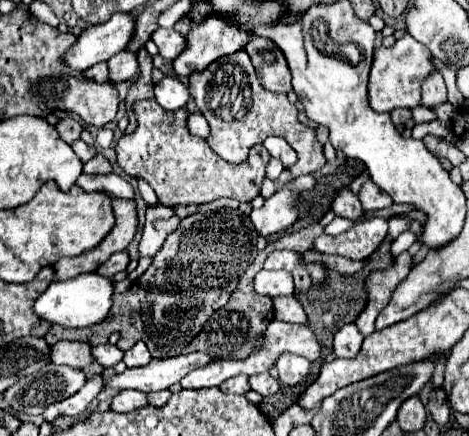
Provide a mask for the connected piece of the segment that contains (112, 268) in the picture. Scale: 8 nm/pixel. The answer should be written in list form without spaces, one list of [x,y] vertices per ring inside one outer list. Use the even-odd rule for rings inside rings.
[[[121,251],[121,253],[113,253],[103,265],[99,265],[97,273],[99,273],[101,277],[109,277],[109,279],[111,279],[117,271],[125,271],[127,263],[129,263],[129,255],[127,255],[125,251]]]

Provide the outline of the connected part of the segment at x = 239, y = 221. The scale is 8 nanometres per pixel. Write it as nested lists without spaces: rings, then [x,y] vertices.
[[[217,209],[209,211],[209,215],[189,215],[181,219],[179,229],[167,237],[149,269],[133,281],[125,293],[113,295],[113,307],[105,321],[87,329],[65,329],[53,325],[45,335],[45,341],[55,345],[63,339],[71,339],[97,345],[107,343],[111,333],[119,333],[119,347],[123,351],[131,349],[137,341],[143,341],[157,359],[181,355],[205,321],[215,313],[215,301],[227,293],[233,283],[237,283],[237,277],[245,273],[255,255],[257,231],[249,217],[239,209]]]

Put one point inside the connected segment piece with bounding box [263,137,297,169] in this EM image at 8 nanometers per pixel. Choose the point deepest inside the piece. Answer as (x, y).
(276, 146)

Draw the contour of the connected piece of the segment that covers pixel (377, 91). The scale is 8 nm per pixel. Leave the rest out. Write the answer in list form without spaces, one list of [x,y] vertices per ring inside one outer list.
[[[409,33],[401,37],[393,47],[379,47],[373,55],[371,75],[369,75],[369,107],[379,113],[391,113],[393,109],[407,107],[413,109],[421,105],[421,81],[425,75],[435,71],[431,65],[431,53],[425,45],[413,39]]]

